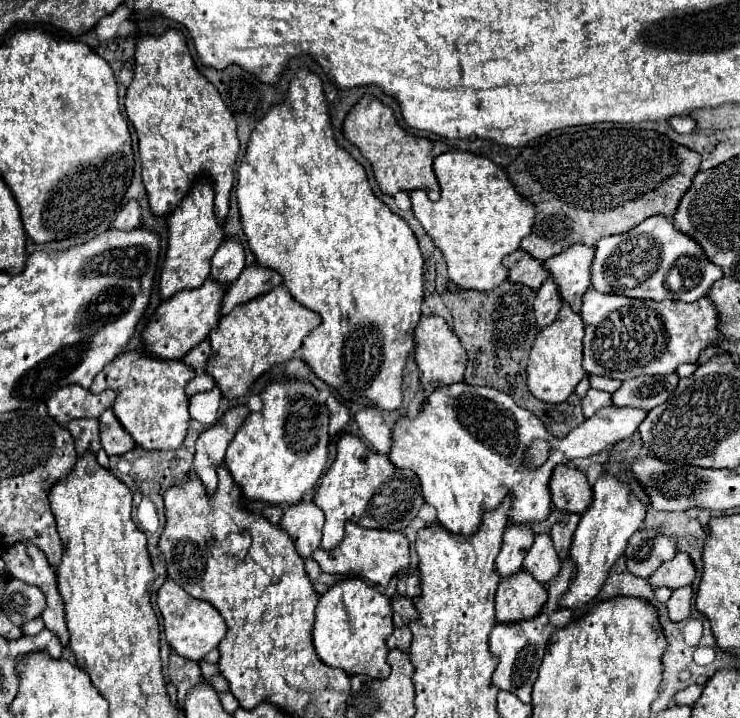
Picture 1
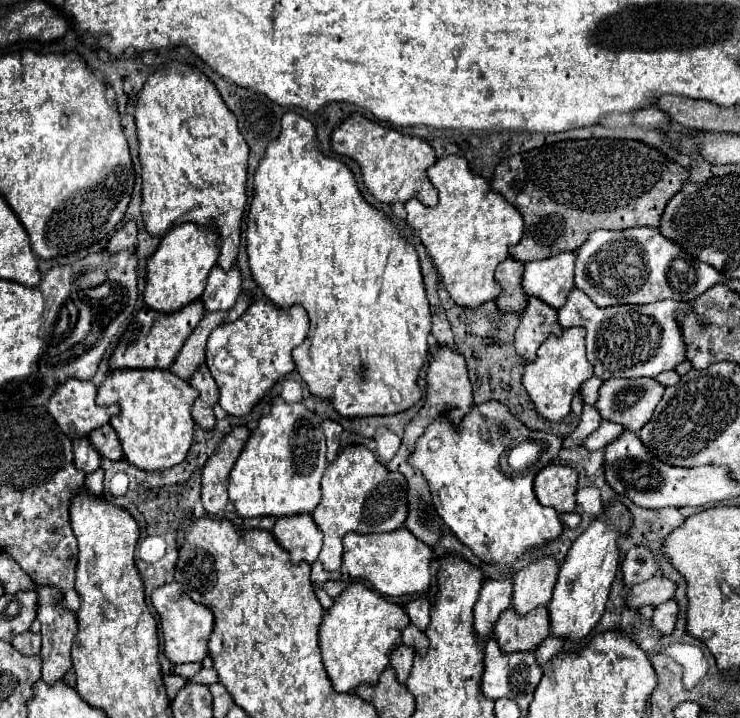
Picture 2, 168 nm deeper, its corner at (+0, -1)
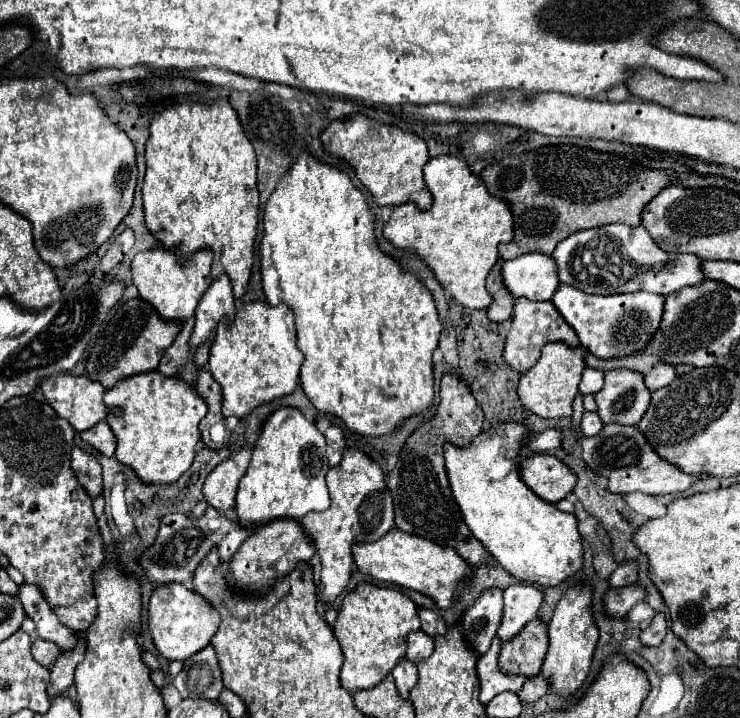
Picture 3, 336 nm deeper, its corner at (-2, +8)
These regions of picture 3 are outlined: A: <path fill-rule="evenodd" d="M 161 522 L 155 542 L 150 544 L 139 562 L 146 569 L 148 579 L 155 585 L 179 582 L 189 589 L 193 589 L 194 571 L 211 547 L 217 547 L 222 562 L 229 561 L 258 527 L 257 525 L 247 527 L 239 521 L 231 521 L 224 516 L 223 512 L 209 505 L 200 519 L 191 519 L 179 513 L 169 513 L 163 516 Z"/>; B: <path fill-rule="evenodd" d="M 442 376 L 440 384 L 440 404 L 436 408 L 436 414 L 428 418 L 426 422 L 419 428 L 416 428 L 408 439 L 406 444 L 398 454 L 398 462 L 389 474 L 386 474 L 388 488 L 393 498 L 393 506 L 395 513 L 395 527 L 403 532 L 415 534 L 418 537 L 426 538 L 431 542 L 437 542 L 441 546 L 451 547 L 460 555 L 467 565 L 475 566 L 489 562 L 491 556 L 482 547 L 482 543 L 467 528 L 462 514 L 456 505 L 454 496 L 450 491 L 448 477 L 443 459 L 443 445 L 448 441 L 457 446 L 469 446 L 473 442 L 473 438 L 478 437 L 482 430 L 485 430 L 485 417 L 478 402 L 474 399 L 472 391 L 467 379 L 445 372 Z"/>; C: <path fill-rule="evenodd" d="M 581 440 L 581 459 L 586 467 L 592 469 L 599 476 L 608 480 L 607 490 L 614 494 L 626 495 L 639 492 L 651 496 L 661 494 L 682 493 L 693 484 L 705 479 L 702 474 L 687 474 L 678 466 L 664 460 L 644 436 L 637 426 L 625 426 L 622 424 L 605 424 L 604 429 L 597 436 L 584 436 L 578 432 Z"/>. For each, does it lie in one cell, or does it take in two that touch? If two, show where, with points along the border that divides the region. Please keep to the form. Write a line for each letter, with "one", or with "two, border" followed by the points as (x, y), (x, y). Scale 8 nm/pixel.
A: one
B: one
C: one

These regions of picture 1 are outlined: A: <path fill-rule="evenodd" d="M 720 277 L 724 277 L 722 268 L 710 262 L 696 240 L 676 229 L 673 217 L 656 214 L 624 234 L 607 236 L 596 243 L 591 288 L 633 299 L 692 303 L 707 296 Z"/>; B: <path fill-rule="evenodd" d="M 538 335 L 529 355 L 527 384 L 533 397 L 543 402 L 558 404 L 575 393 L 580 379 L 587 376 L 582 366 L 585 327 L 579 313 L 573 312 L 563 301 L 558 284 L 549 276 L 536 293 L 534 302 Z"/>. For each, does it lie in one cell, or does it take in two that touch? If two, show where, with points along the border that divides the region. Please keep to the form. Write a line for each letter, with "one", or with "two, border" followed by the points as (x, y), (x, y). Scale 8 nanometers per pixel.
A: one
B: two, border (563, 301), (555, 318), (539, 329)

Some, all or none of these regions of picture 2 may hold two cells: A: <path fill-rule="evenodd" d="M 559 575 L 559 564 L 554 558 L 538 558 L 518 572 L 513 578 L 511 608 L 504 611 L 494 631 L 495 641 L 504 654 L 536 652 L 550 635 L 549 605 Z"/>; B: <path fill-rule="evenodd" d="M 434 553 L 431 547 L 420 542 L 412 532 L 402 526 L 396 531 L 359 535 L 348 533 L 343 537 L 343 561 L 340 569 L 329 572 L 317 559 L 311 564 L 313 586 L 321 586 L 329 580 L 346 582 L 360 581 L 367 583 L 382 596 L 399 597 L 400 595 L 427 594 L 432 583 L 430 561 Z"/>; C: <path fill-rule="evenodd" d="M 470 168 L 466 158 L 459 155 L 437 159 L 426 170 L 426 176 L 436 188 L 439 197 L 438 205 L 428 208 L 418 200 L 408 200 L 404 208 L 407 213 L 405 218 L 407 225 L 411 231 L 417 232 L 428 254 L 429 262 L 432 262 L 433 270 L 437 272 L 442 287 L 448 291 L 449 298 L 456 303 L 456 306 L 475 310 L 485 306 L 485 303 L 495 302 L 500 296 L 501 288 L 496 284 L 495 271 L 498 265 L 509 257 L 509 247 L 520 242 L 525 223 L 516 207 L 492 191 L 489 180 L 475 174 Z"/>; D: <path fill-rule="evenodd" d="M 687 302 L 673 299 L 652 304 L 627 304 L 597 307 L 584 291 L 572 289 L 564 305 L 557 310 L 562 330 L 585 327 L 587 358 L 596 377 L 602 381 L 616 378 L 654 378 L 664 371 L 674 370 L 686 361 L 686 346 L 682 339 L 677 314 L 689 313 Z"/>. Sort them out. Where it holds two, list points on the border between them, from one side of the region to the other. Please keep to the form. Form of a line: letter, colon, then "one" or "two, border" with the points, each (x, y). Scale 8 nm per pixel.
A: two, border (546, 607), (543, 605), (537, 606), (523, 615), (510, 608)
B: one
C: one
D: one

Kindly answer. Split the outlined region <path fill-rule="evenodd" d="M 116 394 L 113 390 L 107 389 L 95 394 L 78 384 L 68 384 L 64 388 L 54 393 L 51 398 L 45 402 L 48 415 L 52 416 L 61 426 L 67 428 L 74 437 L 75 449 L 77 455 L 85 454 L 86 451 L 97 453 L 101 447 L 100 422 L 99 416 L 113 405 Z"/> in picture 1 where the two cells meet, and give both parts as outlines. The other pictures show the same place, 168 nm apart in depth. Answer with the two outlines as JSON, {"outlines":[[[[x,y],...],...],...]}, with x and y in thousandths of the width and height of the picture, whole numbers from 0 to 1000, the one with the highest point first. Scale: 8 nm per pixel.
{"outlines":[[[[97,533],[80,540],[61,563],[65,578],[88,595],[103,582],[134,582],[153,564],[155,554],[157,549],[150,542],[128,549]]],[[[103,582],[96,588],[92,588],[92,592],[88,595],[91,596],[91,599],[95,600],[97,609],[100,609],[104,634],[115,632],[116,628],[123,628],[123,631],[131,631],[132,627],[135,627],[136,610],[134,582]]]]}

